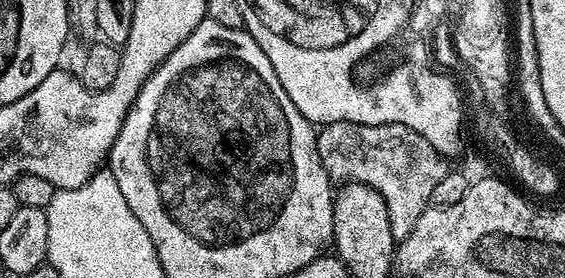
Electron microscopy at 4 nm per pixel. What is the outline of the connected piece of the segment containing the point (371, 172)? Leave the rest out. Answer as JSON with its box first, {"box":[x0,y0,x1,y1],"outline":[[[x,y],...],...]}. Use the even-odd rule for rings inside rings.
{"box":[317,122,447,242],"outline":[[[331,122],[317,132],[317,149],[330,181],[365,184],[381,195],[383,202],[387,204],[391,234],[397,242],[407,238],[407,234],[415,230],[415,222],[419,222],[419,214],[423,214],[425,209],[430,207],[435,194],[435,185],[444,178],[447,171],[446,157],[438,154],[435,146],[427,142],[427,138],[415,134],[415,130],[407,126],[398,124],[371,126],[359,122]]]}

